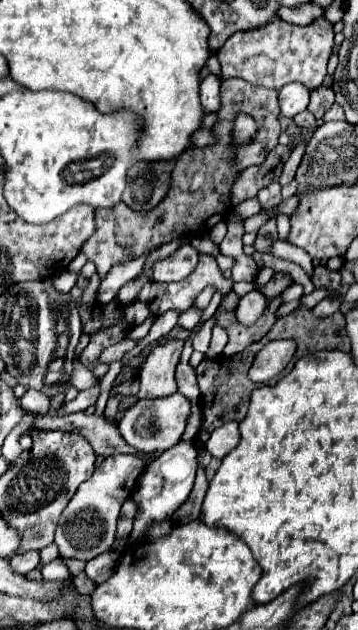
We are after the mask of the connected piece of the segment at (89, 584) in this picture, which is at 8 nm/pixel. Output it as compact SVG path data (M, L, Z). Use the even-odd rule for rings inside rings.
M81 571L77 577L71 577L71 583L77 587L77 591L79 593L83 593L83 595L91 595L93 591L95 591L95 583Z

